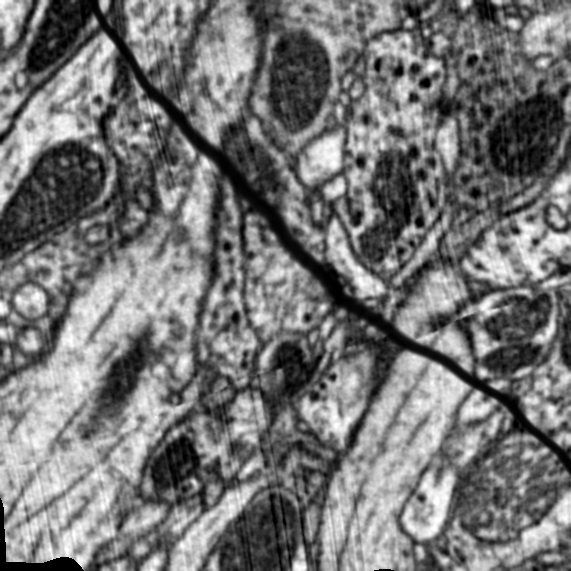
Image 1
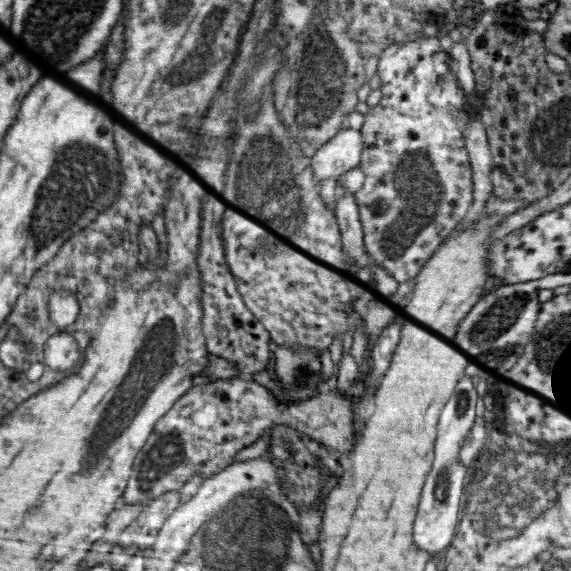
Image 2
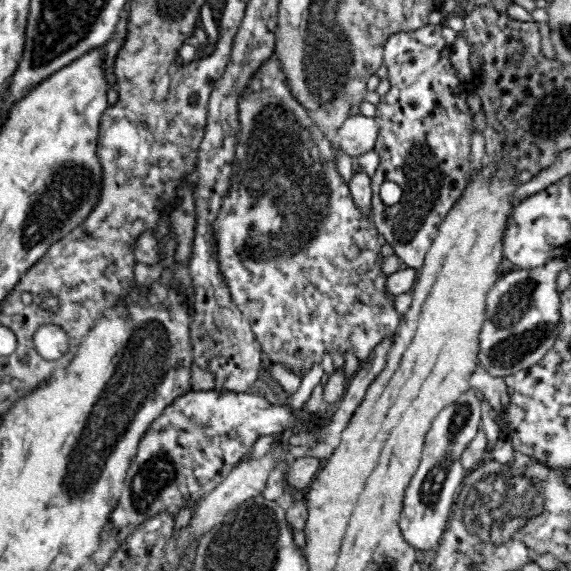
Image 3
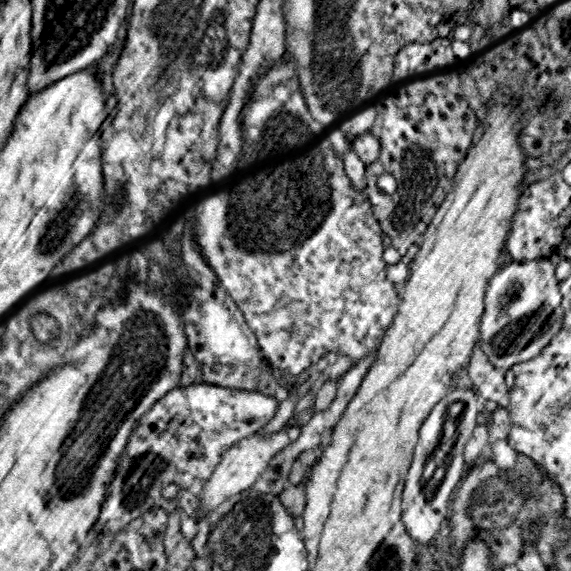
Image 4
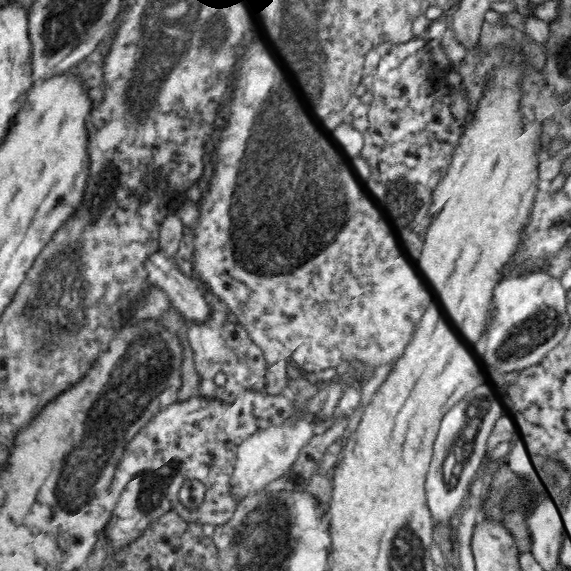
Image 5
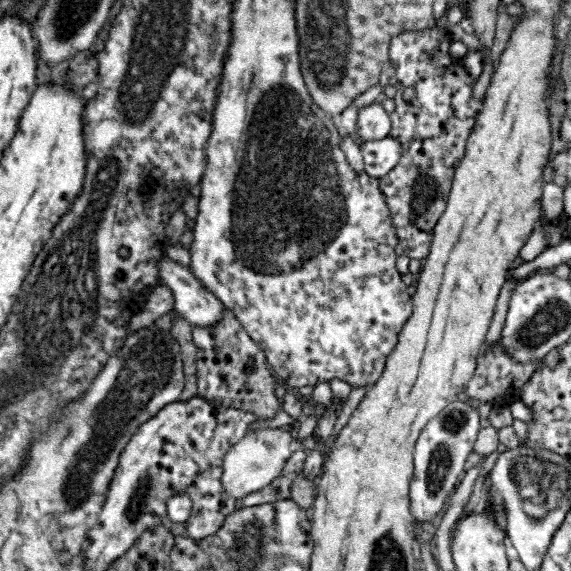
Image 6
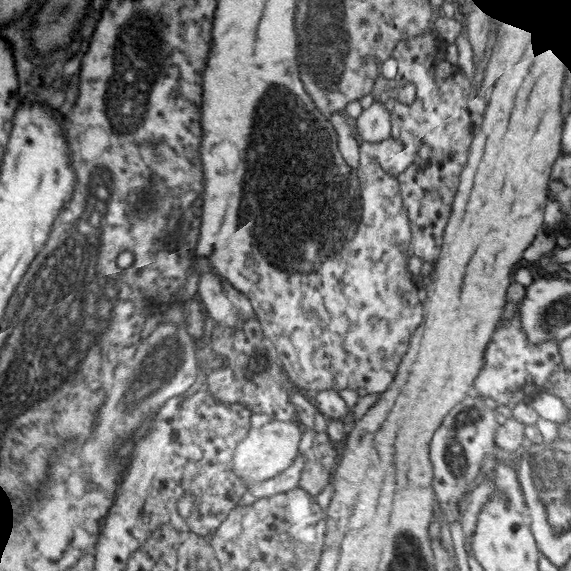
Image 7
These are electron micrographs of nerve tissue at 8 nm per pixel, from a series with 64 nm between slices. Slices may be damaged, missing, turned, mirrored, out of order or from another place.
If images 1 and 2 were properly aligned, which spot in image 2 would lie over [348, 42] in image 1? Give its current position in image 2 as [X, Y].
[365, 54]

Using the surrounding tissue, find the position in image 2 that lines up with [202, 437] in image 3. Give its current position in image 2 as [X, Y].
[211, 423]

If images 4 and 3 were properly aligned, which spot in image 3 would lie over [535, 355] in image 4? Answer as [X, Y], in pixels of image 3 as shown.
[539, 363]

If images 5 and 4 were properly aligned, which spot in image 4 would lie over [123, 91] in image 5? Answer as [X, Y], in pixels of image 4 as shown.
[129, 100]

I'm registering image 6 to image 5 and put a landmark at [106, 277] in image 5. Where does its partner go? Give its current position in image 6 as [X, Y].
[110, 273]

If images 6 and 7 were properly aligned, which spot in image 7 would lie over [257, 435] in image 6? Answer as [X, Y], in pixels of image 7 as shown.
[265, 429]

